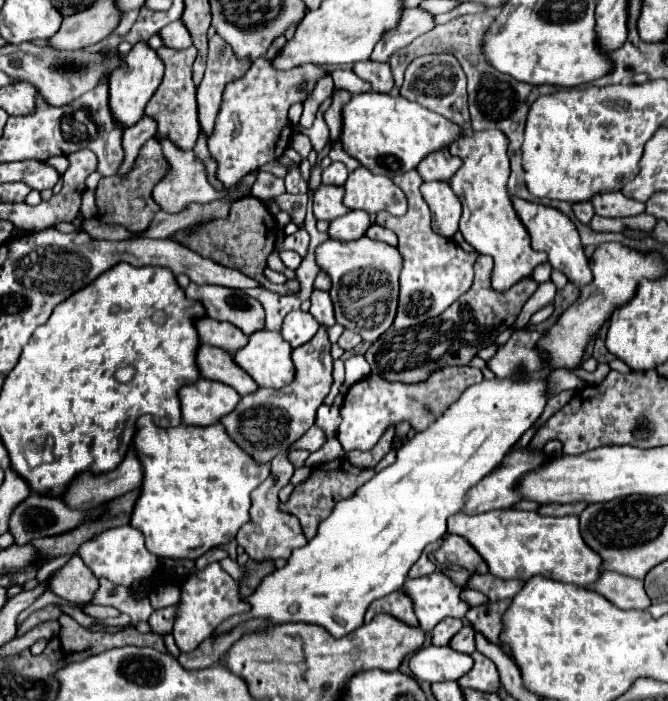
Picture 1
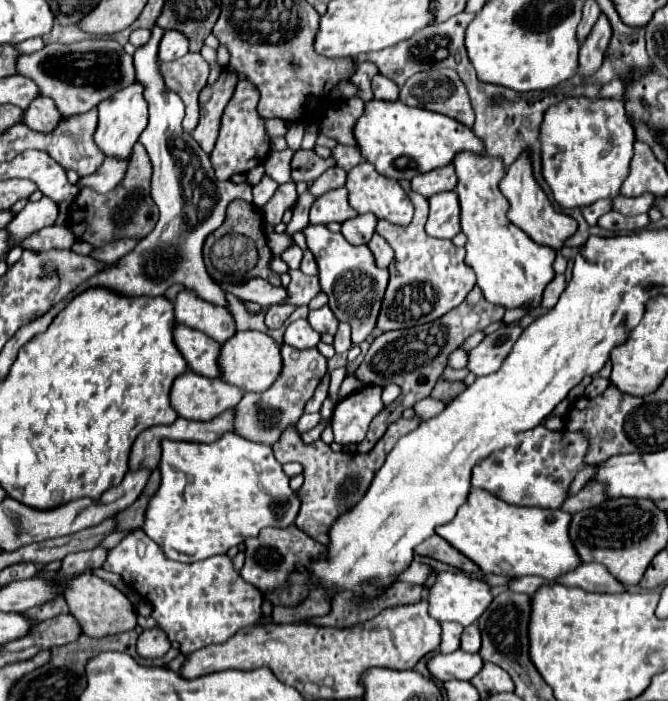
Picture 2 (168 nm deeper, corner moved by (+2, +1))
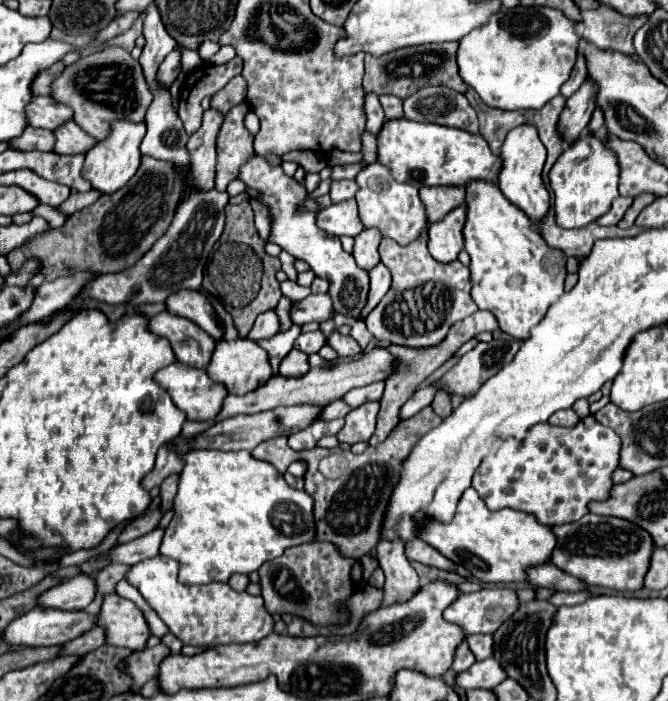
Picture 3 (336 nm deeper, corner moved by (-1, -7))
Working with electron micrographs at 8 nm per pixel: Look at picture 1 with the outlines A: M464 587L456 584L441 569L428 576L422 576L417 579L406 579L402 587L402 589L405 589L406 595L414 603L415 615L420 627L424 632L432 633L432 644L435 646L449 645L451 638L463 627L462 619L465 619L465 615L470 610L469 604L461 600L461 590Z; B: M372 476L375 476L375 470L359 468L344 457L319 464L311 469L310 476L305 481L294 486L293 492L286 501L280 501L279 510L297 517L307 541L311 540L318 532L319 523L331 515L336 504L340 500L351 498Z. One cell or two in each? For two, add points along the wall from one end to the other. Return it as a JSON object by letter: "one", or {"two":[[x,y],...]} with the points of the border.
{"A":{"two":[[461,619],[459,617],[445,617],[432,628],[432,631]]},"B":"one"}

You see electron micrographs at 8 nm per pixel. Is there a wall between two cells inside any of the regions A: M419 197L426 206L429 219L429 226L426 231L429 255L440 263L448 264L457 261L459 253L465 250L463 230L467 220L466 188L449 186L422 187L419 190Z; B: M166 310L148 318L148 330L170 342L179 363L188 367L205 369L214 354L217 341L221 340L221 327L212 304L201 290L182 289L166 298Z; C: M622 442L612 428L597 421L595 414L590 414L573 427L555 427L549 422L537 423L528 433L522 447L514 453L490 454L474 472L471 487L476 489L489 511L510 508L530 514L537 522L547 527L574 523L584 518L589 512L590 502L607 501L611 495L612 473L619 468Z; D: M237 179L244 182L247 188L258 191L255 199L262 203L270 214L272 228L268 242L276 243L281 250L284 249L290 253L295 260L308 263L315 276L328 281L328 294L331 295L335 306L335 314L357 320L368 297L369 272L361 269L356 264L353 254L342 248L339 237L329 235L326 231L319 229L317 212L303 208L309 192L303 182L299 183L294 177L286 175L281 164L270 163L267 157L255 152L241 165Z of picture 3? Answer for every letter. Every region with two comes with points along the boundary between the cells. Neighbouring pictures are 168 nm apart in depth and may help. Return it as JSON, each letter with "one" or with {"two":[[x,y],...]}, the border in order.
{"A":{"two":[[464,204],[462,203],[452,209],[437,222],[429,224]]},"B":{"two":[[166,310],[195,322],[216,342]]},"C":"one","D":"one"}

